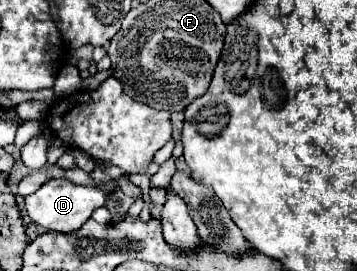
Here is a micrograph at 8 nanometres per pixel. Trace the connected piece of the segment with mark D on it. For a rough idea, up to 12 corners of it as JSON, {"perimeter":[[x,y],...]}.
{"perimeter":[[48,180],[24,198],[46,230],[78,230],[104,206],[100,188]]}

